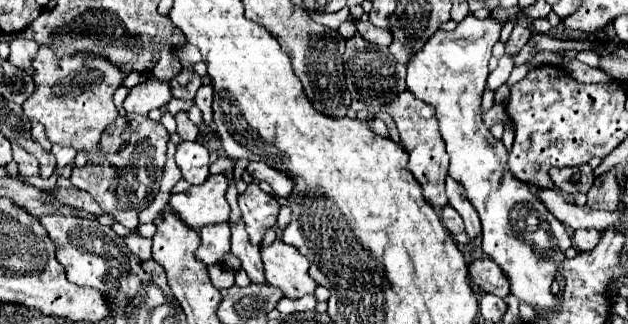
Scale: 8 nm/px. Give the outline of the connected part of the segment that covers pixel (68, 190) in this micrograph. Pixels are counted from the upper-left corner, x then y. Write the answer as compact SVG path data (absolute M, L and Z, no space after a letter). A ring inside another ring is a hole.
M59 176L59 178L57 178L57 188L53 190L53 194L55 194L61 202L65 202L65 204L69 204L69 206L83 208L83 210L87 210L87 212L91 212L91 214L95 214L95 216L101 216L101 214L103 214L103 210L99 208L99 204L97 204L89 194L77 190L77 188L69 182L69 178Z

